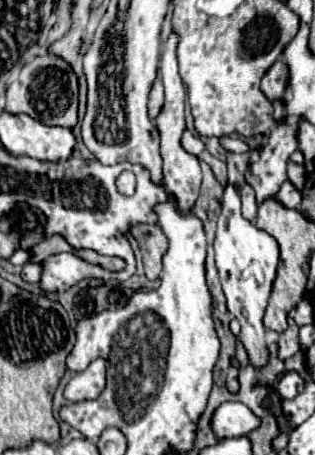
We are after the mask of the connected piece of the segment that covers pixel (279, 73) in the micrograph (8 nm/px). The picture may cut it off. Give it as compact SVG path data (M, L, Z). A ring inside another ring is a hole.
M277 60L261 80L261 92L271 100L281 100L287 88L287 66Z

